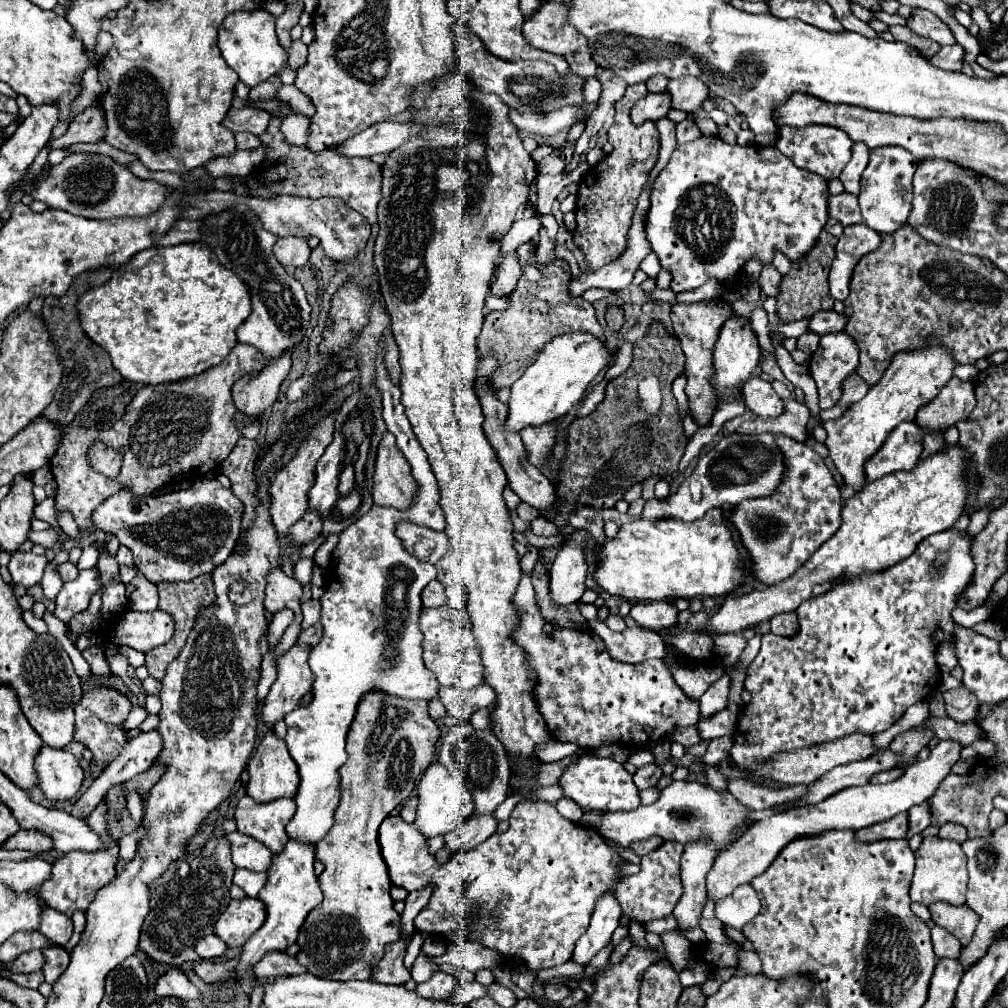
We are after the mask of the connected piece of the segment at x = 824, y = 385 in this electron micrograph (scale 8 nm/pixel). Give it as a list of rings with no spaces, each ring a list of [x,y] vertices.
[[[824,334],[808,368],[818,386],[820,408],[832,408],[842,396],[842,380],[858,366],[858,350],[850,334]]]

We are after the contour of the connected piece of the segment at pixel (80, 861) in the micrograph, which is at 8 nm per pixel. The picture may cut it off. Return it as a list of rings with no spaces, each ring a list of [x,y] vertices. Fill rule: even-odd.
[[[104,802],[86,818],[86,822],[92,826],[92,830],[96,830],[96,834],[104,834],[104,838],[108,838],[108,850],[98,850],[96,854],[84,854],[84,852],[72,852],[72,854],[66,854],[64,858],[60,858],[54,868],[52,868],[52,878],[48,882],[44,882],[44,886],[38,888],[38,898],[54,908],[54,910],[60,910],[62,914],[66,914],[68,918],[72,918],[72,914],[76,910],[82,910],[86,912],[90,902],[94,900],[96,892],[100,888],[104,888],[106,884],[110,884],[114,878],[116,878],[116,862],[118,862],[118,846],[112,846],[112,838],[106,830],[106,806]]]

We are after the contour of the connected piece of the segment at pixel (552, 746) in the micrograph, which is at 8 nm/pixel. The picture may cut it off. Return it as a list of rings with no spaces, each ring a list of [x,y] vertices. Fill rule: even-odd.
[[[548,742],[548,746],[538,746],[538,756],[542,762],[558,762],[562,758],[568,758],[568,756],[574,756],[578,754],[578,746],[572,746],[572,744],[562,744],[562,742]]]

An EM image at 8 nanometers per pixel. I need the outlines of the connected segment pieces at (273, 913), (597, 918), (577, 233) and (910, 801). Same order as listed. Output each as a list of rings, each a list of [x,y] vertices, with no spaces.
[[[290,838],[288,844],[284,846],[284,850],[280,854],[276,854],[272,858],[272,866],[268,870],[268,880],[264,884],[264,888],[260,890],[258,898],[266,904],[266,922],[262,924],[262,928],[246,942],[242,956],[224,962],[224,964],[210,964],[210,962],[200,962],[196,964],[192,970],[208,984],[214,984],[220,988],[218,998],[220,1000],[230,1000],[232,996],[224,992],[224,988],[220,986],[224,980],[228,978],[238,978],[236,974],[228,974],[228,972],[236,972],[236,970],[250,970],[254,966],[254,962],[258,962],[258,958],[262,958],[266,952],[270,950],[286,950],[292,942],[296,942],[298,938],[298,930],[304,922],[304,918],[308,916],[308,912],[322,902],[322,892],[318,886],[318,878],[314,874],[314,844],[310,842],[298,842],[296,838]]]
[[[606,894],[606,898],[600,898],[600,902],[596,904],[596,910],[592,914],[590,928],[576,942],[572,960],[580,966],[586,966],[602,948],[606,948],[612,940],[614,930],[620,924],[620,916],[622,916],[622,910],[620,910],[616,898],[612,898],[612,894]]]
[[[646,84],[626,88],[626,94],[614,104],[616,116],[614,124],[608,130],[608,142],[614,146],[614,150],[596,166],[592,166],[580,182],[576,208],[578,226],[574,230],[574,240],[586,254],[592,270],[600,270],[600,266],[612,262],[612,258],[618,258],[620,252],[626,249],[626,232],[632,222],[632,210],[636,208],[638,196],[658,160],[660,132],[656,128],[656,122],[646,120],[644,124],[634,124],[630,118],[632,106],[646,94]]]
[[[942,740],[936,748],[932,748],[932,752],[926,760],[908,766],[904,770],[904,776],[894,782],[888,782],[888,784],[870,784],[868,782],[864,786],[844,788],[814,806],[802,806],[802,808],[794,808],[790,812],[784,812],[784,814],[778,814],[772,818],[758,820],[756,826],[752,826],[752,830],[748,830],[748,834],[744,838],[740,838],[740,842],[736,842],[736,846],[732,846],[732,850],[726,850],[724,854],[716,856],[714,866],[706,876],[708,898],[718,902],[718,900],[726,898],[728,894],[732,894],[732,890],[738,884],[750,882],[752,878],[760,876],[772,864],[772,860],[782,850],[782,846],[786,842],[790,842],[792,838],[796,838],[796,834],[820,834],[822,830],[834,830],[834,828],[860,830],[860,828],[872,826],[876,822],[884,822],[884,820],[888,820],[900,812],[906,812],[912,806],[928,800],[936,792],[940,782],[950,774],[950,768],[958,762],[960,750],[962,750],[962,746],[958,742]]]

